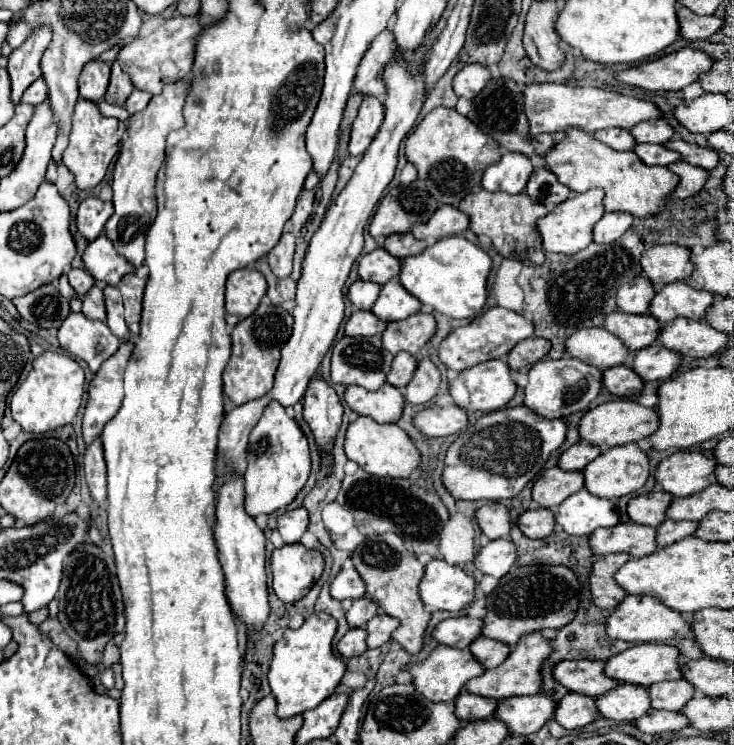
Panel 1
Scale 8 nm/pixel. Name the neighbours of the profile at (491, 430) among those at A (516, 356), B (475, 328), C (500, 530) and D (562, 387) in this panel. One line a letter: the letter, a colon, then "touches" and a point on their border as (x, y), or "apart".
A: apart
B: apart
C: touches (497, 501)
D: touches (541, 415)

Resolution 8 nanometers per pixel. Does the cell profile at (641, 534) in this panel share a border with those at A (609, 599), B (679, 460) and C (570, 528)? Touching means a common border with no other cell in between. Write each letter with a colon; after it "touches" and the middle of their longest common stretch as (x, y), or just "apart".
A: touches (612, 553)
B: apart
C: touches (603, 527)

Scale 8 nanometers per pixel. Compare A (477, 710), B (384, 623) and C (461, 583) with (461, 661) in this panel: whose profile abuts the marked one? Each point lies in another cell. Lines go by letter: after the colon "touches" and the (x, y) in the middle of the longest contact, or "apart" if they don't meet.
A: touches (457, 694)
B: apart
C: apart

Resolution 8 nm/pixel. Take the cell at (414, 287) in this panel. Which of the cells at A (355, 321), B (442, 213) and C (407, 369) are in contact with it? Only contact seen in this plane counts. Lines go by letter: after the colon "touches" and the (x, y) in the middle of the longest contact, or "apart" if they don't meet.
A: apart
B: touches (447, 236)
C: apart

